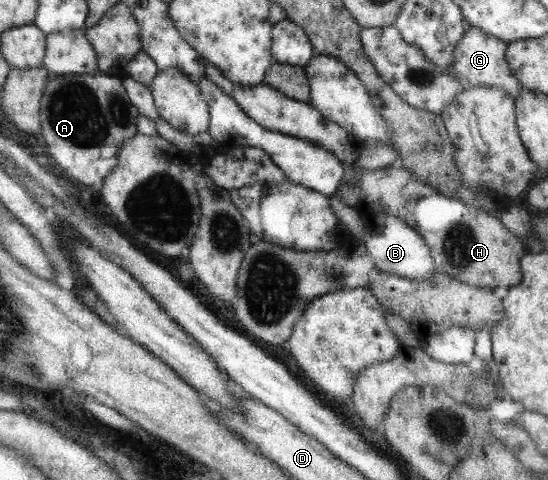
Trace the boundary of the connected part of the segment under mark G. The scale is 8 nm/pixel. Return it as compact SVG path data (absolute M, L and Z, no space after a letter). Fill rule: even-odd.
M467 26L466 33L462 35L462 39L454 51L453 70L459 76L457 79L461 84L460 93L475 86L496 86L504 88L510 97L516 99L522 90L525 90L506 60L507 45L498 38L488 37L484 31L478 28Z

